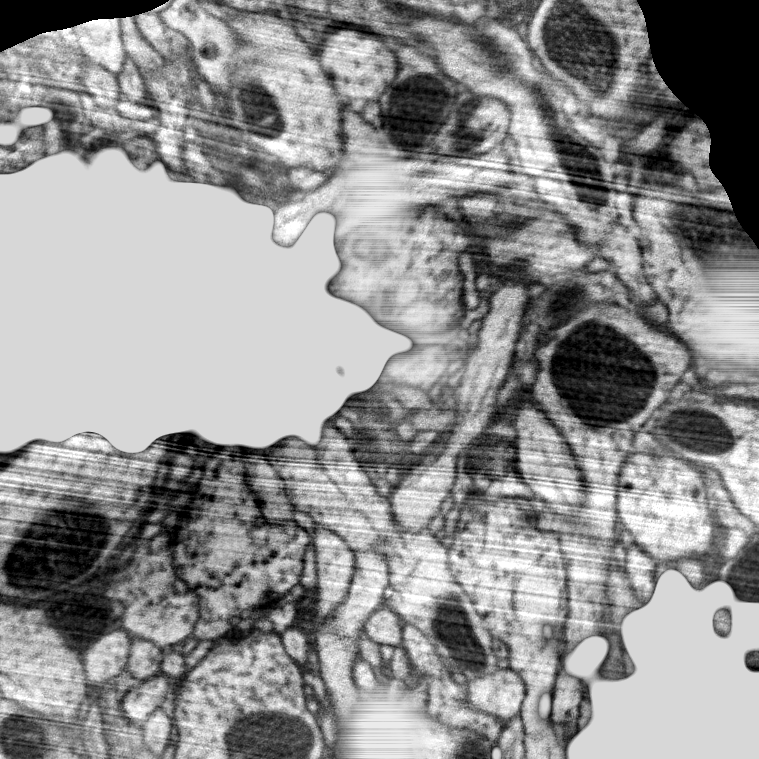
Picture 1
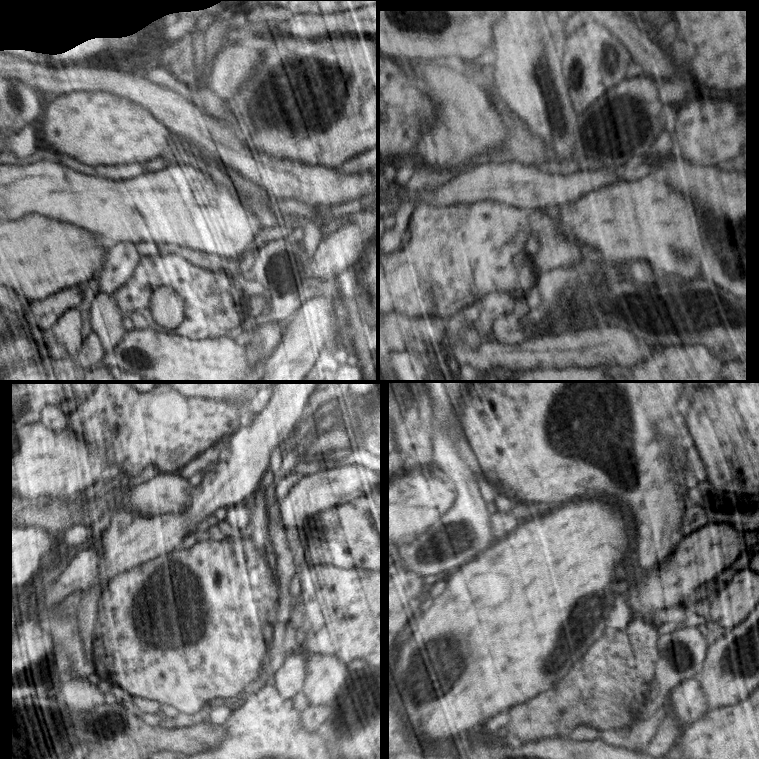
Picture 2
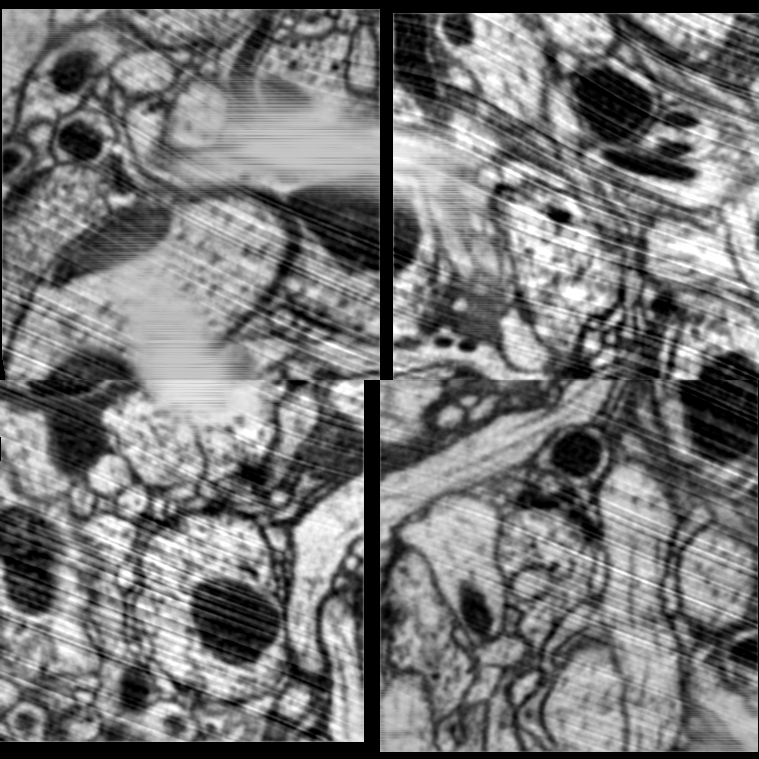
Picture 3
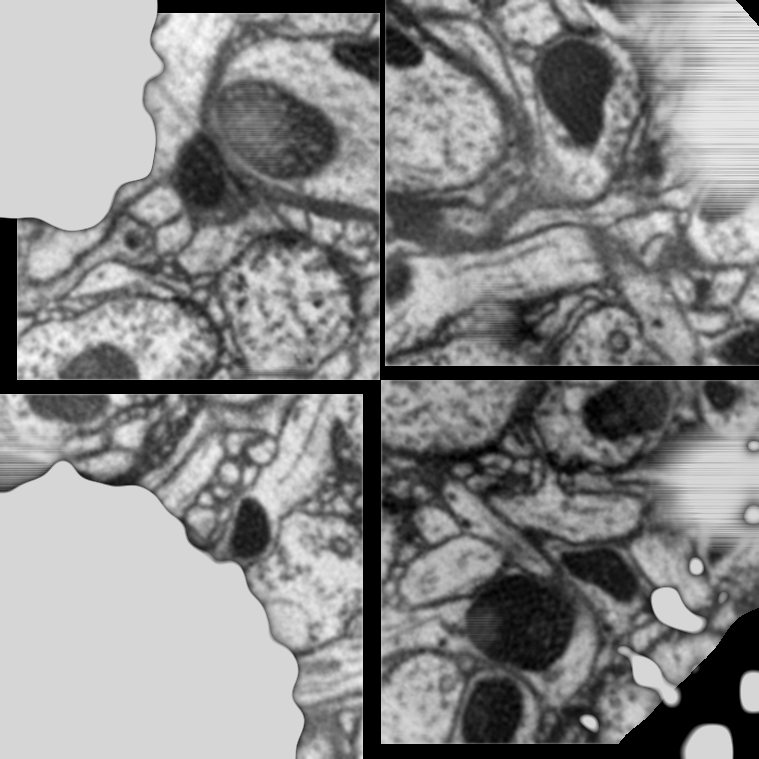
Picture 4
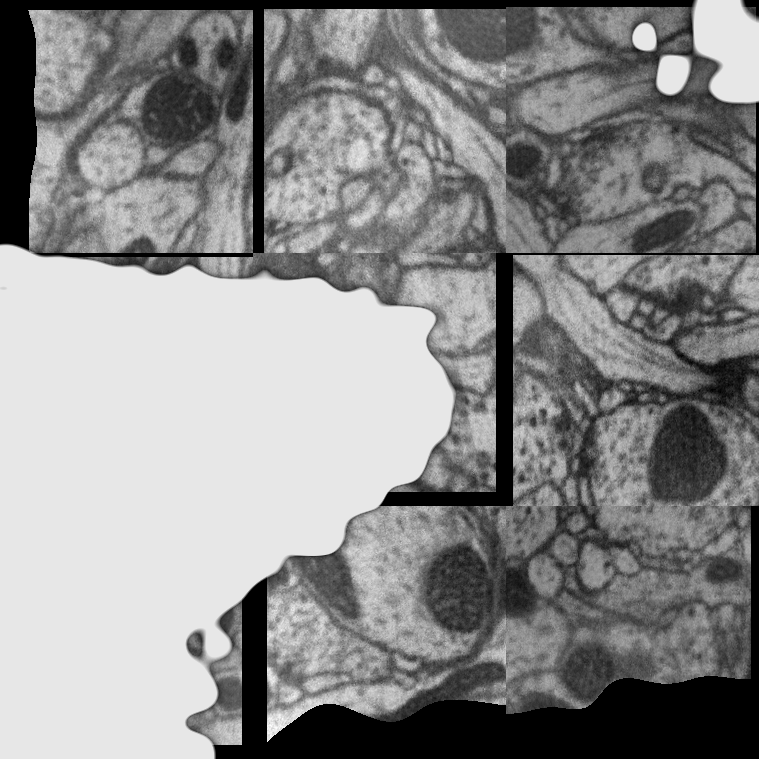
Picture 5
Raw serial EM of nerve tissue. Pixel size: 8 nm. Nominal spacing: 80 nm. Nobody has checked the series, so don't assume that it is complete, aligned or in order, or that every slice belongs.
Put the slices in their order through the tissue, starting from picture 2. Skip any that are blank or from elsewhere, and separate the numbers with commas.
2, 3, 5, 1, 4

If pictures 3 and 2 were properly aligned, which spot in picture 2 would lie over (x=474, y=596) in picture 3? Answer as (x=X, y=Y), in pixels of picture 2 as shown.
(x=166, y=363)

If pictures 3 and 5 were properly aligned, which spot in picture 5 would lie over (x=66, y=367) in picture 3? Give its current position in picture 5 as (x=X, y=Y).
(x=444, y=612)

